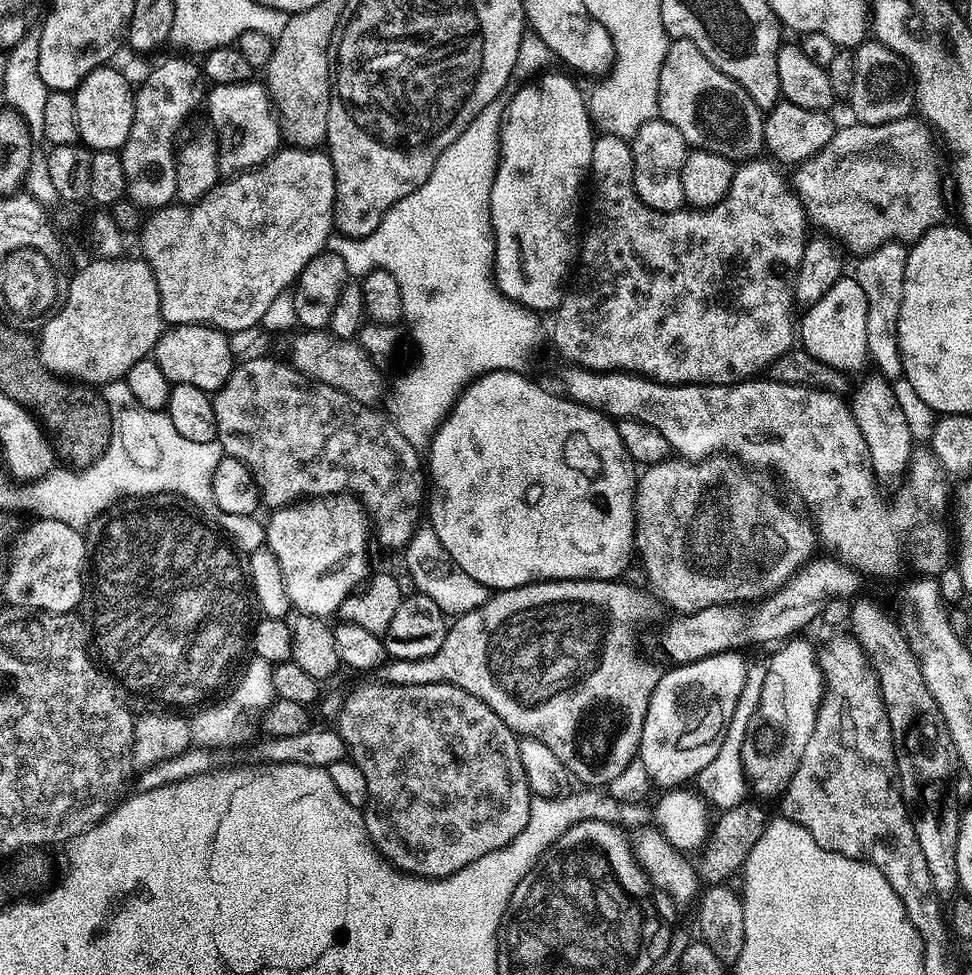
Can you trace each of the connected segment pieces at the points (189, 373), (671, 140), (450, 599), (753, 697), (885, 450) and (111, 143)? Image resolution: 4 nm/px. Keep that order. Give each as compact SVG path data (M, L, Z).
M174 324L165 327L154 349L154 359L162 366L162 374L172 384L198 386L198 390L214 394L230 378L234 355L228 344L229 337L211 324Z
M659 118L646 122L630 139L634 158L634 190L646 206L659 212L679 212L685 207L682 190L682 166L690 145L670 122Z
M431 526L417 527L407 548L403 549L402 556L404 556L405 566L408 567L408 576L416 587L413 589L419 595L438 602L440 609L449 617L464 616L470 610L488 601L489 589L485 588L482 582L470 578L466 570L462 570L452 561L442 542L438 542L438 534L434 534Z
M749 663L748 673L746 674L746 686L742 686L742 694L738 698L738 706L734 710L734 718L730 718L730 722L726 726L722 746L718 750L718 754L714 754L714 762L710 762L710 766L703 768L696 776L694 781L695 791L709 805L715 806L715 804L720 804L719 806L731 806L742 804L745 803L747 797L744 795L749 795L750 785L744 775L742 750L744 749L744 741L749 735L748 723L751 722L752 716L754 720L760 707L762 682L766 682L765 665L763 663Z
M879 374L871 375L850 396L852 417L858 422L858 430L862 430L862 438L866 438L868 457L877 477L903 475L914 451L913 425L906 418L906 414L902 414L902 406L898 406L898 398L894 398L894 390L889 380Z
M101 66L90 70L86 78L77 86L74 93L76 97L76 113L78 114L78 130L80 131L80 143L92 152L102 150L117 151L124 147L126 138L130 138L130 126L134 122L134 99L133 85L128 85L128 80L113 66Z

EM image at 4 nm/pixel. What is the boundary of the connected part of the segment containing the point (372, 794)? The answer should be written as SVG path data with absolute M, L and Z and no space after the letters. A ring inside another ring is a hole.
M364 684L361 688L356 688L344 700L344 705L340 708L340 725L338 731L350 758L362 770L366 777L366 790L368 791L368 802L362 811L368 837L372 839L372 845L377 852L388 861L394 868L399 868L402 872L407 872L409 876L426 876L429 878L443 878L462 870L462 866L470 866L482 854L490 854L499 848L505 848L516 835L526 826L530 818L530 802L533 795L528 789L526 782L526 770L522 766L520 757L520 740L486 702L474 698L474 694L466 694L453 684Z

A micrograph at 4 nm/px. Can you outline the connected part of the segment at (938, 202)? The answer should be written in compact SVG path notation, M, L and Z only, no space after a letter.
M905 118L902 120L895 120L894 122L886 122L885 124L861 124L859 122L852 122L852 125L849 126L849 128L841 127L835 134L834 138L830 138L830 142L828 145L824 147L823 150L817 154L817 156L811 156L808 160L804 161L803 164L799 165L795 169L796 172L796 186L794 182L794 193L797 197L797 199L800 200L800 205L804 209L804 215L806 217L807 223L809 225L812 224L816 228L825 228L827 235L831 237L833 241L837 245L843 246L843 244L846 244L848 247L856 250L858 254L863 254L869 251L872 251L873 249L877 248L878 246L882 246L883 244L890 244L893 243L893 241L896 242L915 242L920 239L921 236L924 236L928 231L930 231L932 228L935 228L938 224L945 223L946 216L944 216L944 172L942 169L940 169L940 152L938 149L936 149L936 138L938 139L937 133L933 131L931 127L923 119L920 118Z

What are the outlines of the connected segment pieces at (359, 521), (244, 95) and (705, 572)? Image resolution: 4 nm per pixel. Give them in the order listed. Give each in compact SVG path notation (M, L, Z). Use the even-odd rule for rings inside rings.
M333 494L331 496L318 496L315 498L304 498L299 502L293 502L283 508L277 508L271 513L272 517L266 520L266 546L278 558L278 566L282 570L282 582L286 586L288 603L297 613L306 616L319 616L328 618L339 613L341 602L346 599L351 592L365 583L368 572L368 524L370 528L370 513L363 503L352 494Z
M263 83L212 84L206 92L208 116L212 119L218 163L225 173L239 174L260 167L282 147L280 122Z
M713 454L706 460L690 461L683 458L669 458L660 464L647 465L639 473L638 487L636 489L636 552L638 560L644 563L644 572L648 580L660 591L665 602L673 608L673 613L687 614L697 612L700 608L714 606L715 604L735 604L737 602L759 602L765 596L771 596L789 580L799 568L804 567L813 559L815 548L818 548L818 533L807 519L795 516L784 504L779 504L760 484L755 484L744 472L745 469L733 459L724 454Z

